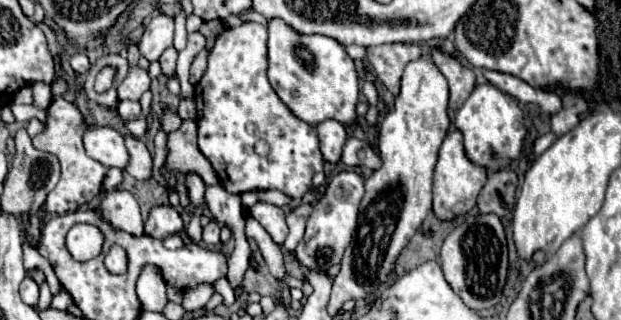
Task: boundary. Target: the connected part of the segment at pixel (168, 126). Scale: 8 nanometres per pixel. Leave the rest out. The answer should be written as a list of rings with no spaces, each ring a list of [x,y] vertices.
[[[166,111],[164,119],[162,119],[162,131],[166,131],[166,133],[176,131],[180,127],[180,123],[182,123],[182,119],[174,111]]]

